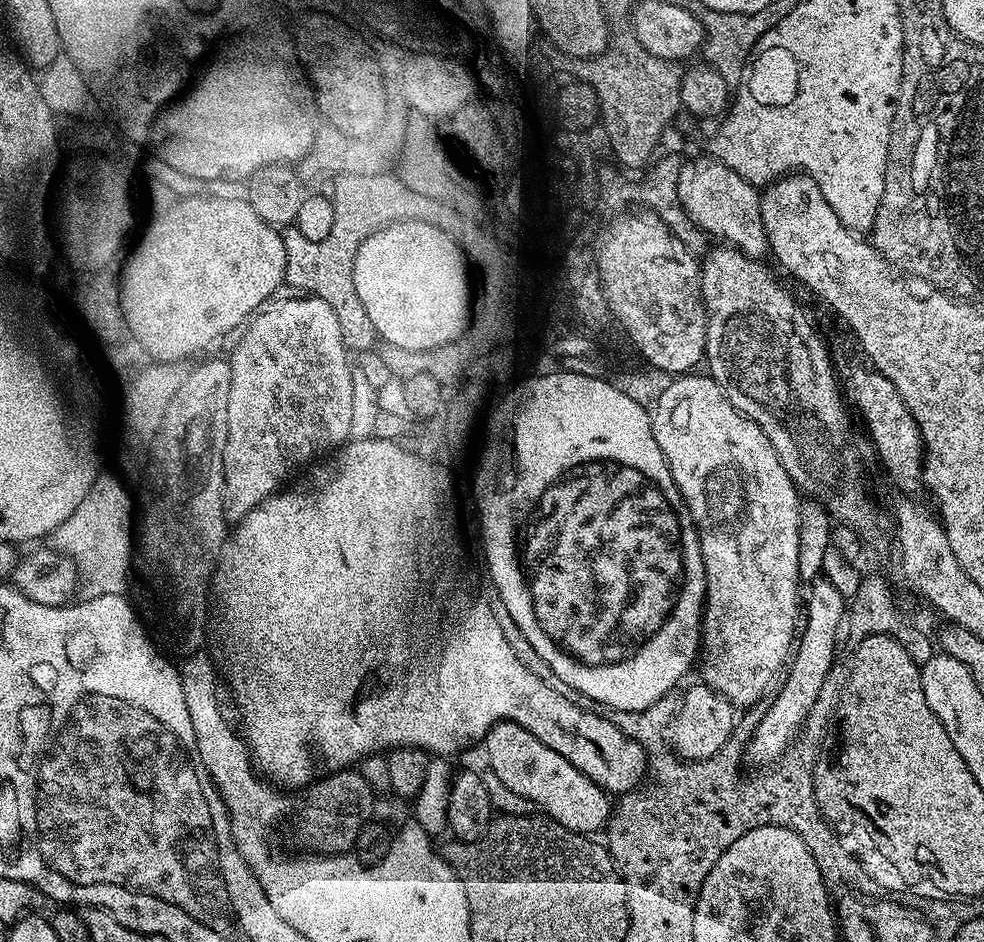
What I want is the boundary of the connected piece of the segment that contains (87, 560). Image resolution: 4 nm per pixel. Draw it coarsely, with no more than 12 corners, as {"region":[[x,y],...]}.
{"region":[[101,471],[50,547],[85,597],[123,593],[132,488]]}

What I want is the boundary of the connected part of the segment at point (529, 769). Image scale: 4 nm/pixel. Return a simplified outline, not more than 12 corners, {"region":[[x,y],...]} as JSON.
{"region":[[509,720],[486,737],[508,792],[596,834],[609,793]]}

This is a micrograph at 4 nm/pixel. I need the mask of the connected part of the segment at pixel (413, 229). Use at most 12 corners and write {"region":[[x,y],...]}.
{"region":[[402,220],[361,239],[350,288],[385,345],[469,327],[465,253]]}

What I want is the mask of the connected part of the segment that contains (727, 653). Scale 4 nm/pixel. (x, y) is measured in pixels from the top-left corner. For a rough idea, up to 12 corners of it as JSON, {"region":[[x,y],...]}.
{"region":[[711,375],[652,429],[700,533],[703,683],[764,696],[798,636],[801,493]]}

